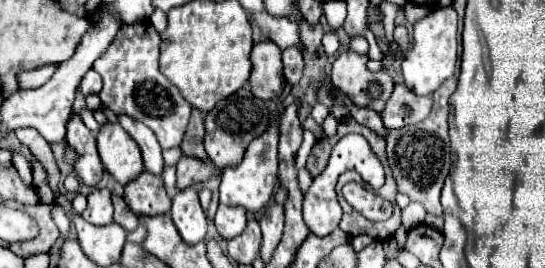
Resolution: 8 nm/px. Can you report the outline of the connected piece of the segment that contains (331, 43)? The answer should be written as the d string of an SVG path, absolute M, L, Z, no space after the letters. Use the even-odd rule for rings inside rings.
M328 32L328 34L324 34L324 38L322 38L322 46L324 46L324 50L326 50L326 56L334 56L336 54L336 50L338 50L338 36L336 36L336 32Z

